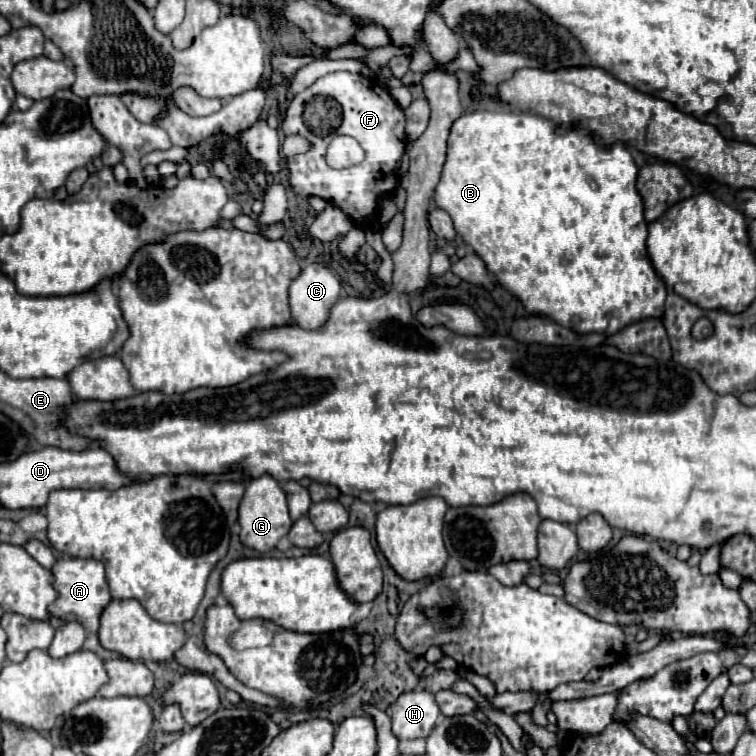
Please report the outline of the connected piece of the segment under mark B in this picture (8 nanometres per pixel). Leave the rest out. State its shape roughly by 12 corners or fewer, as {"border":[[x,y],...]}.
{"border":[[461,115],[435,189],[529,313],[663,317],[623,143]]}

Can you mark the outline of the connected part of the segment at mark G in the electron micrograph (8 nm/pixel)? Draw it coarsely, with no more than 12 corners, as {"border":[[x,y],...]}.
{"border":[[273,477],[247,485],[241,543],[259,553],[289,533],[285,493]]}

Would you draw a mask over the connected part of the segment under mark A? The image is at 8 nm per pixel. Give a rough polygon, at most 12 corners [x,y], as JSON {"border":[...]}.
{"border":[[61,557],[49,613],[97,631],[111,601],[103,563]]}

